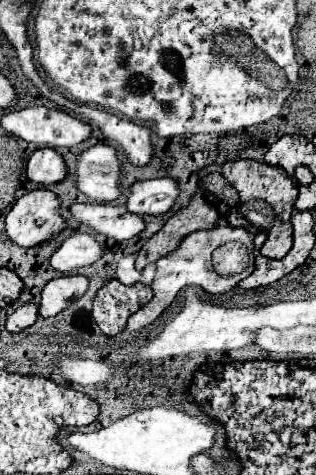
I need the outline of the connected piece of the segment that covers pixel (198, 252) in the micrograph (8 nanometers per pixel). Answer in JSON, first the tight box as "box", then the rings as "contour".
{"box":[127,221,253,329],"contour":[[[219,221],[219,225],[213,227],[213,229],[193,231],[193,233],[189,233],[187,237],[183,237],[181,243],[179,243],[179,245],[181,245],[179,249],[171,251],[169,255],[161,257],[161,259],[155,263],[155,265],[157,265],[157,273],[155,273],[155,279],[153,279],[153,283],[151,283],[153,299],[151,299],[145,307],[141,307],[139,311],[135,311],[135,313],[129,317],[127,327],[141,329],[141,327],[153,323],[153,321],[163,313],[163,309],[171,305],[171,301],[175,299],[175,295],[177,295],[183,287],[187,287],[187,285],[199,285],[201,289],[205,289],[205,291],[209,291],[209,293],[225,293],[225,291],[233,289],[243,277],[247,277],[247,275],[253,271],[253,263],[251,263],[243,273],[239,273],[239,275],[235,275],[235,277],[223,277],[223,275],[219,275],[219,273],[213,269],[213,265],[211,265],[211,253],[213,253],[219,245],[223,245],[223,243],[227,243],[227,241],[241,241],[241,243],[247,245],[249,253],[253,253],[253,235],[249,235],[249,231],[245,231],[243,227],[231,227],[227,221]]]}

